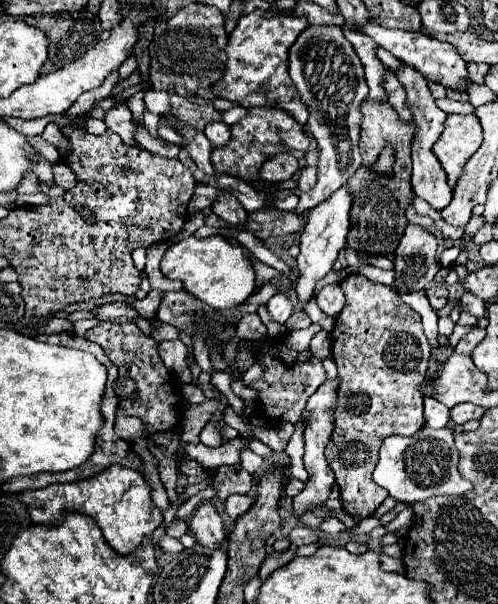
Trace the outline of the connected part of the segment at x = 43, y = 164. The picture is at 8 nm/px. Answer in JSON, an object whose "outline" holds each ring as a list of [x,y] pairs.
{"outline":[[[33,153],[33,155],[29,155],[29,159],[37,163],[37,167],[33,167],[33,173],[37,175],[37,179],[39,179],[39,181],[43,181],[43,183],[47,183],[47,185],[53,185],[53,173],[51,173],[51,163],[49,163],[49,161],[45,161],[43,157],[35,155],[35,153]]]}

